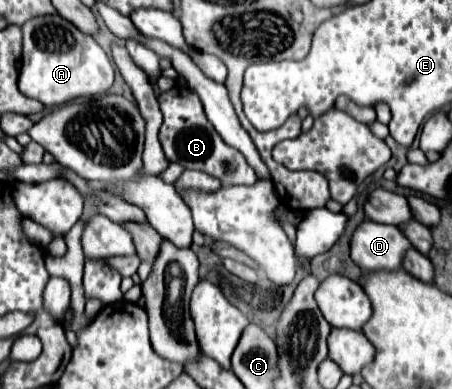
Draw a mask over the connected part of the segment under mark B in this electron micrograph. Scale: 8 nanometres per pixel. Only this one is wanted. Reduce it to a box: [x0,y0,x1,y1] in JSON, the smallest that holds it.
[159,86,257,186]

